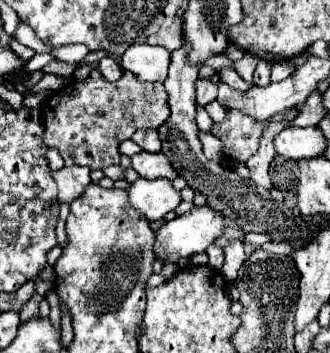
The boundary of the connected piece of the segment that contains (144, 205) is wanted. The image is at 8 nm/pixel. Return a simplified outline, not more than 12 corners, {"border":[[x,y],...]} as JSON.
{"border":[[135,180],[129,204],[149,222],[181,202],[169,180]]}

